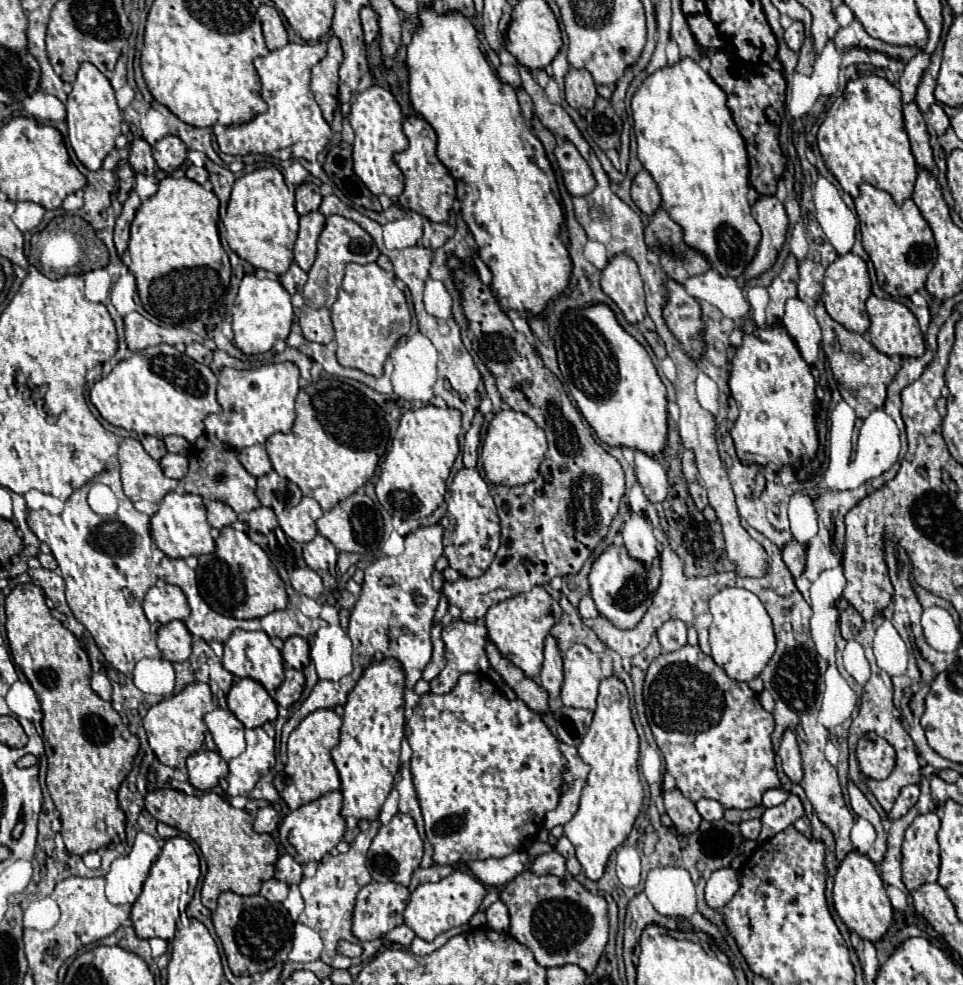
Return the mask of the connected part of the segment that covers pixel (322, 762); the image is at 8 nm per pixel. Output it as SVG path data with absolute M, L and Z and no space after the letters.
M318 709L306 715L300 725L290 733L288 739L288 761L282 775L276 775L274 785L286 805L294 811L328 791L340 789L340 775L330 757L330 751L336 747L340 737L342 719L332 709Z

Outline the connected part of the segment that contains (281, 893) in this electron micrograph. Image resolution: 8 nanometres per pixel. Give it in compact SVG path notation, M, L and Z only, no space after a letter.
M268 879L262 883L260 895L266 897L268 901L284 901L288 895L288 885L284 881L278 881L278 879Z

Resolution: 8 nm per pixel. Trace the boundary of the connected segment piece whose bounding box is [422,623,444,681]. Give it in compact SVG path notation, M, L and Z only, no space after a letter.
M442 623L434 625L432 633L430 633L430 639L432 639L432 659L426 665L426 669L422 671L422 679L426 679L426 681L432 681L444 667L444 645L442 645L442 639L440 639L440 631L442 631Z

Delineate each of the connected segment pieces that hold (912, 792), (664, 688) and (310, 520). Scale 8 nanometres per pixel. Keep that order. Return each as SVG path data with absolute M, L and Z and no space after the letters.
M908 785L908 787L904 787L902 791L900 791L900 795L898 795L898 799L896 799L896 803L894 803L894 807L892 807L892 811L890 811L890 819L898 819L898 817L902 817L902 815L906 815L912 807L914 807L914 803L918 801L918 795L920 795L920 789L918 789L918 785Z
M684 645L678 651L662 653L650 663L644 681L644 705L654 739L666 759L666 771L676 779L676 787L682 795L694 803L708 797L716 799L724 809L750 809L762 803L762 795L768 789L780 785L770 739L774 731L772 713L760 705L758 695L748 683L728 677L710 655L702 653L700 647Z
M302 497L302 501L290 509L284 509L284 513L278 517L278 523L282 531L292 537L298 543L308 543L318 535L316 519L322 515L322 509L318 501L312 497Z

